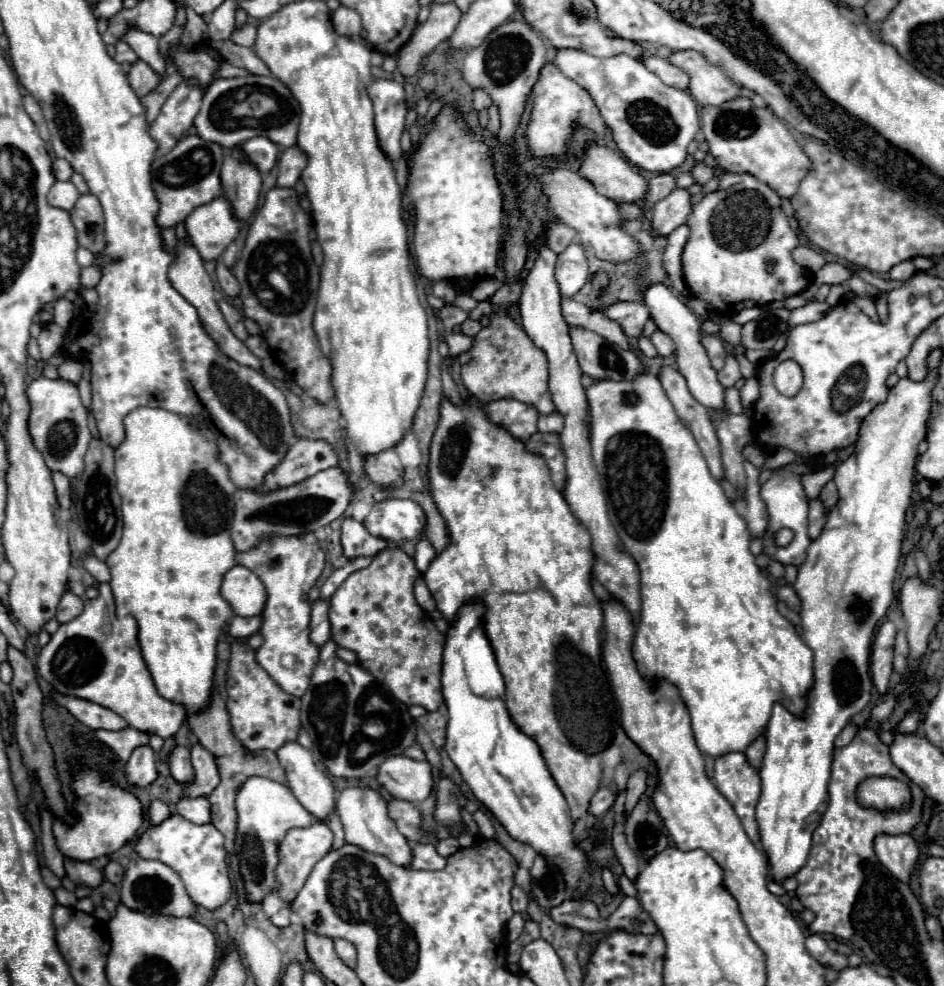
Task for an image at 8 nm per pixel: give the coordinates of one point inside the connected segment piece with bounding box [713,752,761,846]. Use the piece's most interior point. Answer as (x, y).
(735, 778)

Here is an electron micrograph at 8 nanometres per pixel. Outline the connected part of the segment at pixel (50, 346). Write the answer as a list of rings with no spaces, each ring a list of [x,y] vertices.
[[[49,322],[43,326],[37,342],[39,342],[39,348],[41,348],[41,360],[49,360],[59,348],[61,348],[61,342],[63,342],[63,336],[65,336],[65,328]]]

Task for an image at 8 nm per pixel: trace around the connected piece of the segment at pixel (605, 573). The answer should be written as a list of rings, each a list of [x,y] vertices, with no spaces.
[[[537,240],[533,246],[539,248],[539,256],[535,260],[533,270],[529,272],[525,280],[525,288],[519,300],[519,310],[523,318],[523,330],[531,338],[531,342],[541,348],[549,360],[549,390],[553,396],[555,410],[565,418],[565,428],[559,434],[561,450],[565,454],[567,464],[567,480],[563,488],[563,496],[567,504],[571,506],[573,514],[579,522],[583,522],[591,534],[591,550],[595,554],[593,562],[593,576],[607,588],[607,592],[625,604],[625,608],[631,612],[633,622],[637,624],[639,610],[641,610],[641,598],[639,598],[639,572],[637,564],[631,560],[627,552],[621,550],[617,532],[609,520],[607,504],[605,504],[605,492],[601,488],[599,476],[595,476],[595,464],[591,458],[591,426],[587,422],[589,418],[589,402],[585,396],[585,388],[581,384],[581,366],[577,364],[577,356],[573,356],[573,342],[569,340],[569,324],[565,324],[563,312],[561,312],[561,290],[555,282],[555,262],[557,254],[551,252],[547,246],[539,244]]]

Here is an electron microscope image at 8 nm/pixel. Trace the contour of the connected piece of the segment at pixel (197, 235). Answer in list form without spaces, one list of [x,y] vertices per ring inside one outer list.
[[[215,198],[195,208],[185,220],[187,236],[199,250],[203,260],[215,260],[239,236],[239,218],[227,198]]]

